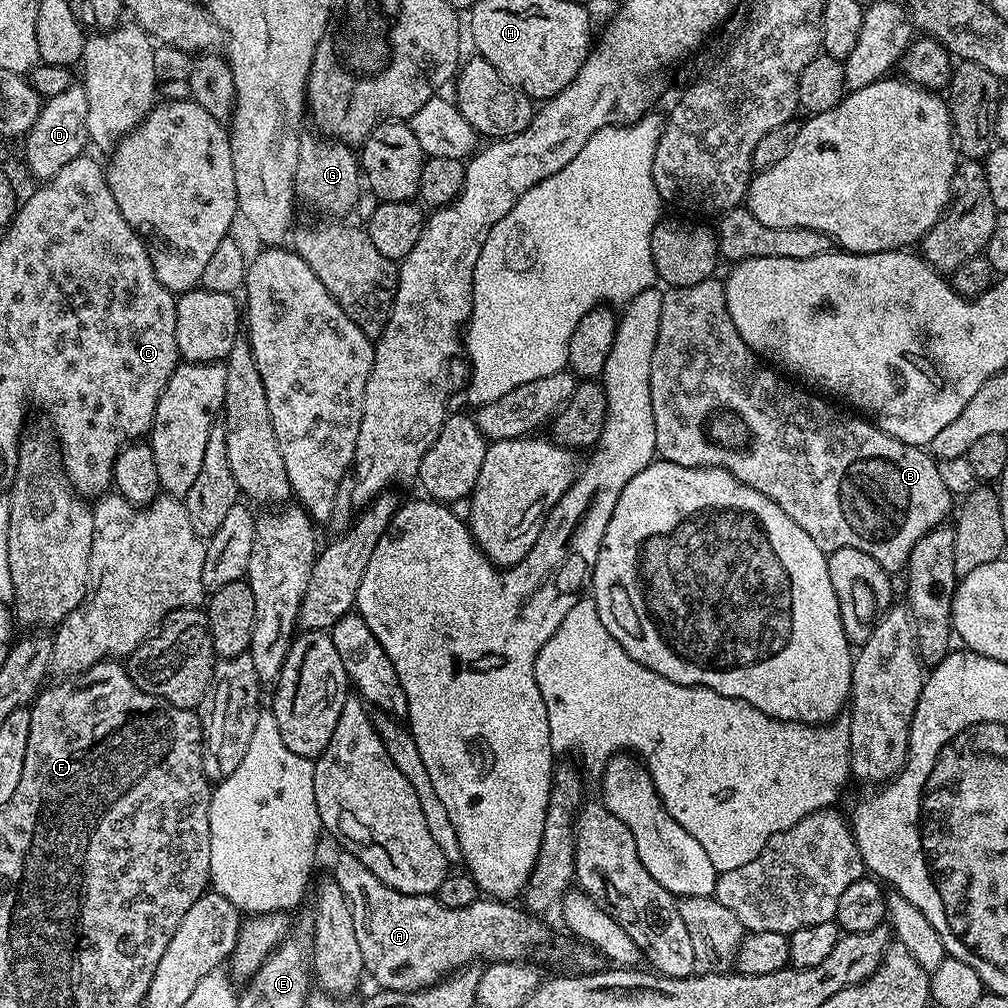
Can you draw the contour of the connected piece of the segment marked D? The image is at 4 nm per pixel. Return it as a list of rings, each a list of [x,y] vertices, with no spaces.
[[[74,82],[62,94],[47,97],[40,107],[40,116],[34,126],[23,137],[24,160],[28,168],[37,176],[37,181],[53,180],[66,166],[66,162],[74,162],[74,158],[85,155],[89,147],[88,127],[86,126],[86,90],[83,83]]]

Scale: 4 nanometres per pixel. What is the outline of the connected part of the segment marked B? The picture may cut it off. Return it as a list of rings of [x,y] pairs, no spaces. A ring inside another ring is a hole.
[[[711,278],[698,282],[697,285],[682,286],[681,288],[669,287],[664,292],[662,322],[658,322],[658,342],[654,342],[654,358],[650,362],[650,402],[654,406],[654,442],[656,443],[657,457],[674,462],[678,466],[724,468],[730,474],[734,474],[734,478],[744,480],[746,486],[766,494],[766,498],[770,498],[774,502],[778,502],[778,506],[782,506],[782,510],[786,510],[786,514],[790,514],[790,518],[794,518],[794,522],[798,522],[798,526],[802,526],[802,530],[806,530],[806,534],[810,534],[810,539],[825,554],[839,548],[862,550],[862,554],[870,554],[870,558],[874,558],[878,562],[878,566],[882,566],[889,574],[896,574],[899,568],[901,571],[907,565],[918,540],[930,530],[941,527],[947,521],[944,519],[947,518],[948,511],[950,511],[949,516],[953,511],[954,494],[946,486],[946,482],[942,482],[939,463],[923,447],[907,444],[886,434],[867,418],[849,414],[847,411],[839,412],[838,409],[831,408],[827,404],[827,402],[829,403],[827,399],[821,398],[819,395],[811,396],[810,393],[803,392],[803,390],[808,390],[803,387],[795,388],[795,386],[800,387],[791,379],[781,375],[779,371],[769,367],[761,357],[750,350],[750,346],[746,346],[746,342],[742,342],[742,334],[738,334],[738,330],[734,330],[734,322],[730,322],[730,314],[726,310],[726,290],[723,279]],[[717,414],[731,414],[741,421],[743,431],[749,437],[752,435],[752,441],[748,444],[748,452],[740,453],[740,450],[723,447],[709,439],[706,435],[706,421]]]

